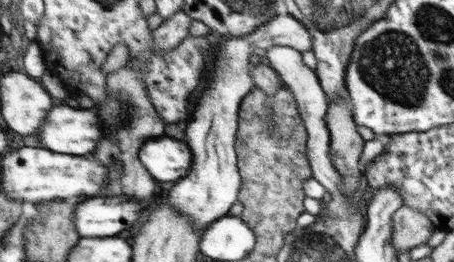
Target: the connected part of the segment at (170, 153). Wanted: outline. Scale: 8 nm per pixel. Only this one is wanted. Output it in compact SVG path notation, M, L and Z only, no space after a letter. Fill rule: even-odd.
M156 139L148 141L142 151L144 165L158 181L176 181L188 176L194 166L192 147L186 139Z

